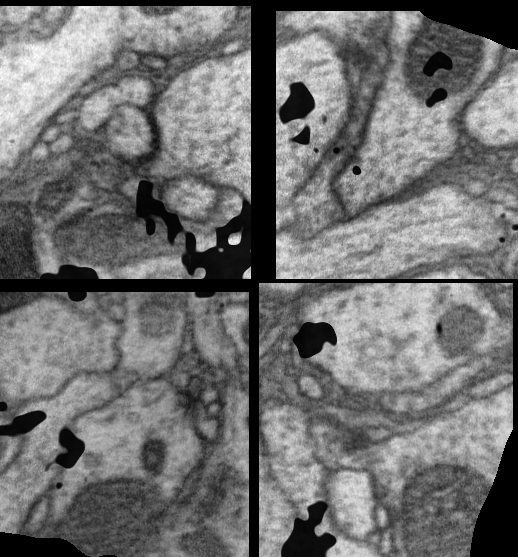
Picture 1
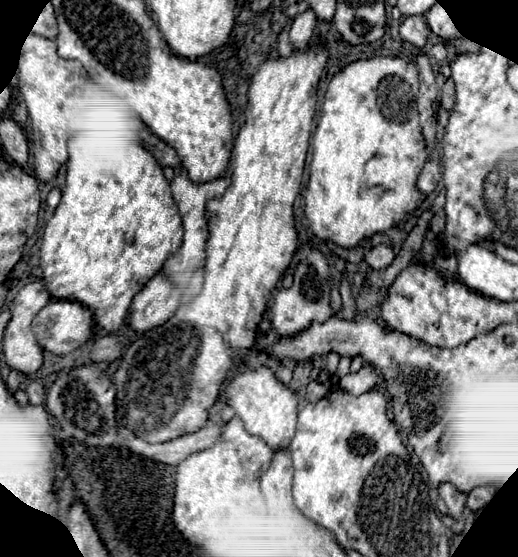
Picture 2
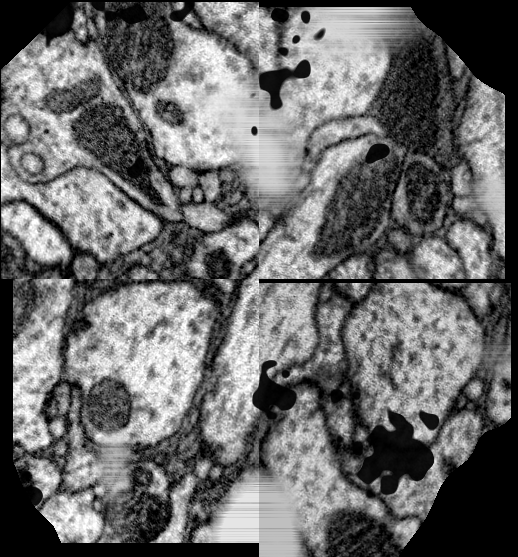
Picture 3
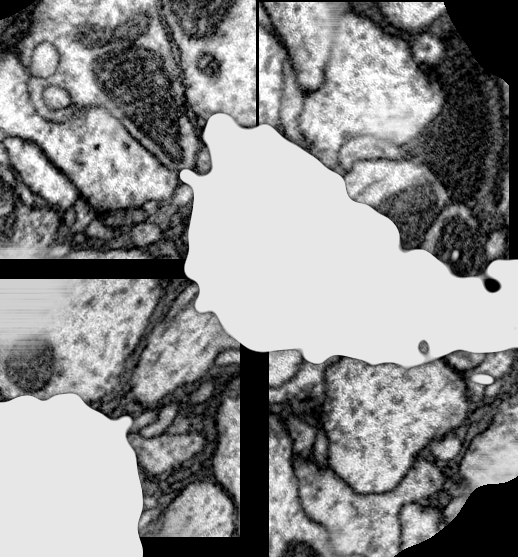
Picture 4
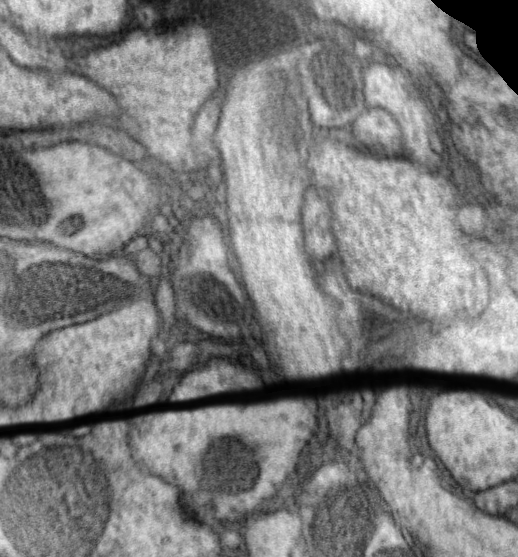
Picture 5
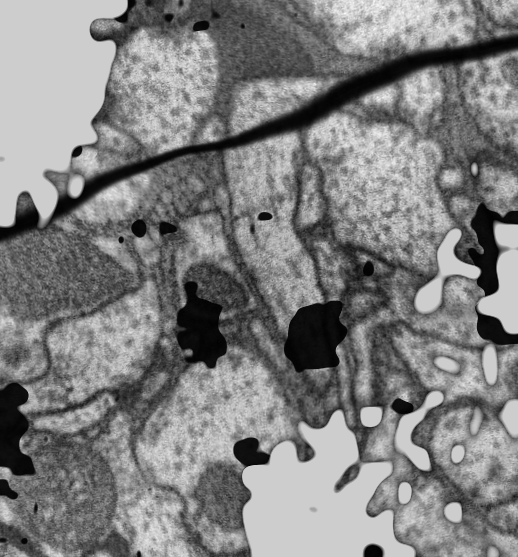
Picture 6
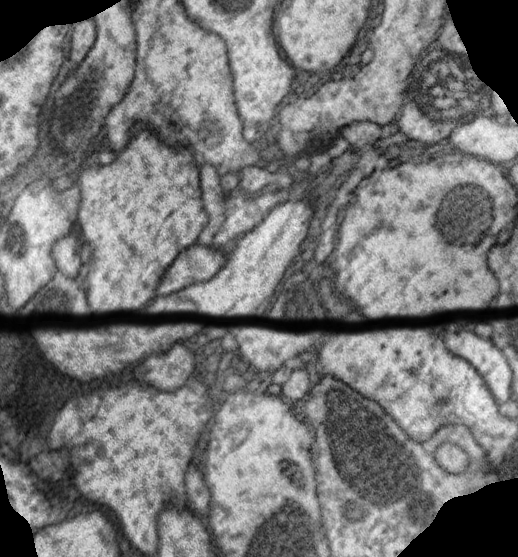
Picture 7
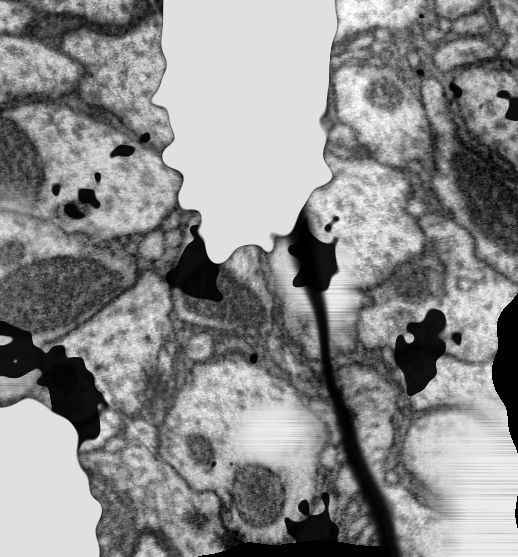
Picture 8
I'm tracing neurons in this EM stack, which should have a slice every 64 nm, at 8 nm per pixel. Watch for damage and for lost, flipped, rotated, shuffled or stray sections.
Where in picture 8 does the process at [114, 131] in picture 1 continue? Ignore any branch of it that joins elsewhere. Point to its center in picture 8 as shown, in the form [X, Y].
[339, 134]

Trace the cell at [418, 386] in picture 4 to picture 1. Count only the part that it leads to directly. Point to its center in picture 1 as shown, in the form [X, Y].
[236, 119]

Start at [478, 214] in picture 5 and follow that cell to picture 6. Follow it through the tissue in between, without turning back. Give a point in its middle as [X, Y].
[450, 179]

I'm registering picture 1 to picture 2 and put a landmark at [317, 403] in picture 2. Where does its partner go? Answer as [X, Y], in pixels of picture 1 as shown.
[171, 391]

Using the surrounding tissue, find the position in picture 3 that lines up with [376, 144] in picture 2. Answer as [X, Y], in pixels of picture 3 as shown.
[132, 365]

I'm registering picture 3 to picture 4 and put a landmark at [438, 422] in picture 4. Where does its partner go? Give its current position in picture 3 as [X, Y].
[459, 353]

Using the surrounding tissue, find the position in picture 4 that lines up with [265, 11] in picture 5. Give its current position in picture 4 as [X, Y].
[482, 156]

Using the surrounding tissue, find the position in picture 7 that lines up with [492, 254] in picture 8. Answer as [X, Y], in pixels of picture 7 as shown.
[121, 86]

